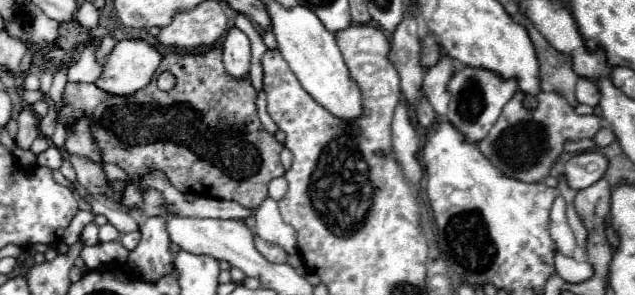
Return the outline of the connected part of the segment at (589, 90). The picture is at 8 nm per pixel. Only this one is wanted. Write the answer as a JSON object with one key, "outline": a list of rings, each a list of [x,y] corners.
{"outline":[[[579,79],[577,81],[577,91],[575,91],[575,95],[577,95],[577,101],[579,103],[585,103],[585,105],[591,105],[591,107],[595,107],[597,103],[599,103],[599,91],[597,91],[597,87],[595,87],[595,83],[593,81],[589,81],[589,79]]]}

